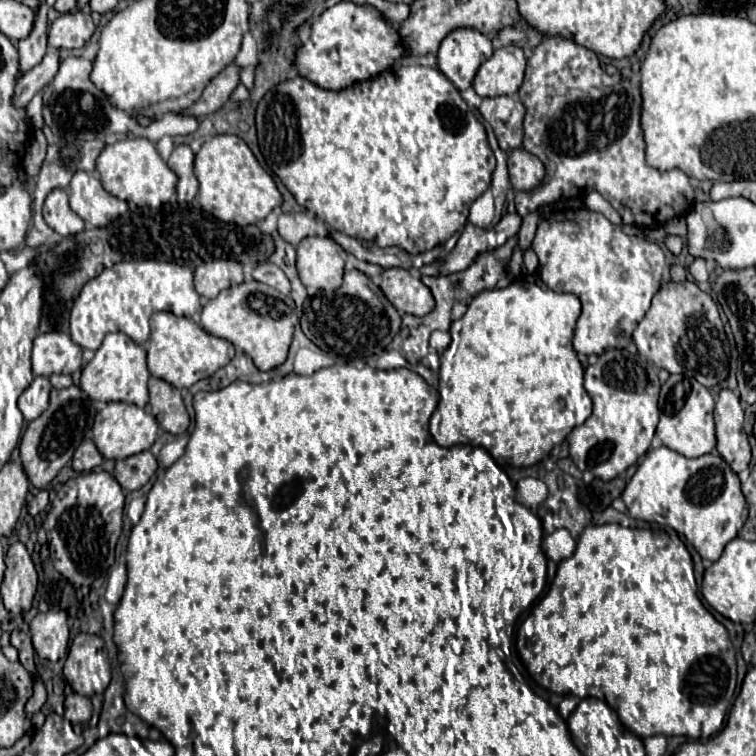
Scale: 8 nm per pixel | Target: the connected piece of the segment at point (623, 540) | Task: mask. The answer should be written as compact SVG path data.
M593 525L587 527L577 543L573 557L559 563L557 575L545 595L530 611L529 616L519 627L516 636L517 649L530 676L545 689L557 695L575 695L575 697L597 697L617 709L619 719L629 727L637 737L651 735L685 735L691 739L709 739L723 727L727 707L735 693L737 667L735 667L735 647L729 641L727 629L703 607L698 595L698 585L694 576L694 565L685 545L671 542L665 535L655 535L650 529L626 528L621 525Z

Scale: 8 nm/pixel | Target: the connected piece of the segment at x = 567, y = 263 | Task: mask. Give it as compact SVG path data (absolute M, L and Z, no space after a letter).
M567 209L549 215L537 227L531 249L539 259L539 275L553 291L579 297L583 313L577 319L573 347L577 353L601 355L609 349L625 349L631 333L651 307L651 297L669 279L665 253L657 243L623 233L603 213Z

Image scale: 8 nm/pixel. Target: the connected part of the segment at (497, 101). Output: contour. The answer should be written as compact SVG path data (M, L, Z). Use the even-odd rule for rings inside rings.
M487 97L481 103L483 119L493 127L499 147L511 151L521 147L523 141L523 119L525 105L515 97Z

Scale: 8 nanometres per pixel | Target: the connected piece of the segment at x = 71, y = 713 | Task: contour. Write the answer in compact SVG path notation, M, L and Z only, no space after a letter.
M71 693L64 702L65 711L63 717L71 723L87 723L91 719L91 701L89 697Z

